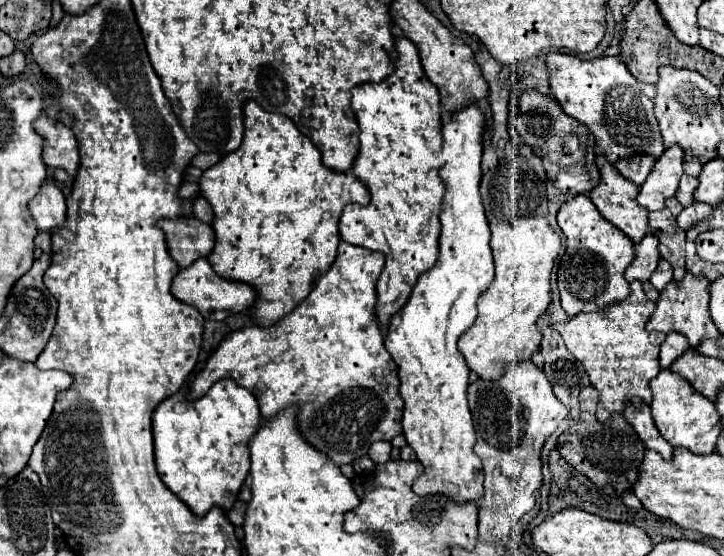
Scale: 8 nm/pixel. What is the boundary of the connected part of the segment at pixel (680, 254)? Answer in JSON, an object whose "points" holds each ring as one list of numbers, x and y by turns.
{"points":[[675,197,667,199,667,207,663,211,649,213,649,229,659,239,661,257,667,259,675,271,675,283,679,283,685,275,685,231,677,225,677,215,683,207]]}

